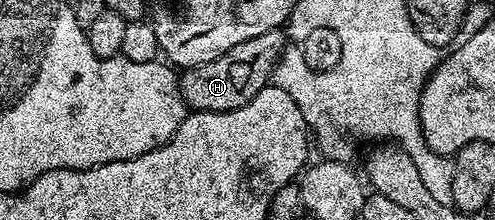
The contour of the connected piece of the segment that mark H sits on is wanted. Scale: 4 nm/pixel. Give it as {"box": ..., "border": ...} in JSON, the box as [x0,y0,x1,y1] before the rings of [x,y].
{"box":[178,29,288,113],"border":[[[282,29],[264,31],[264,35],[236,43],[236,47],[212,59],[212,63],[200,63],[185,70],[178,79],[183,101],[191,110],[200,113],[223,113],[244,107],[244,103],[248,103],[261,89],[271,84],[276,63],[288,44],[284,34]]]}

